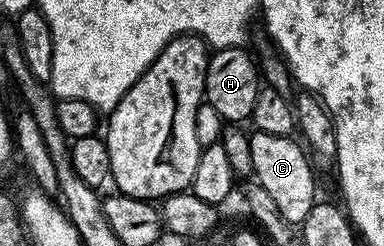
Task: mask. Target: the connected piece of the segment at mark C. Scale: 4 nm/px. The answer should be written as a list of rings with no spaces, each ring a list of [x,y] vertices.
[[[253,131],[248,140],[255,183],[262,185],[266,194],[274,198],[274,206],[282,218],[293,226],[303,225],[306,214],[310,214],[312,205],[318,200],[316,176],[312,173],[314,164],[307,151],[292,136]]]

